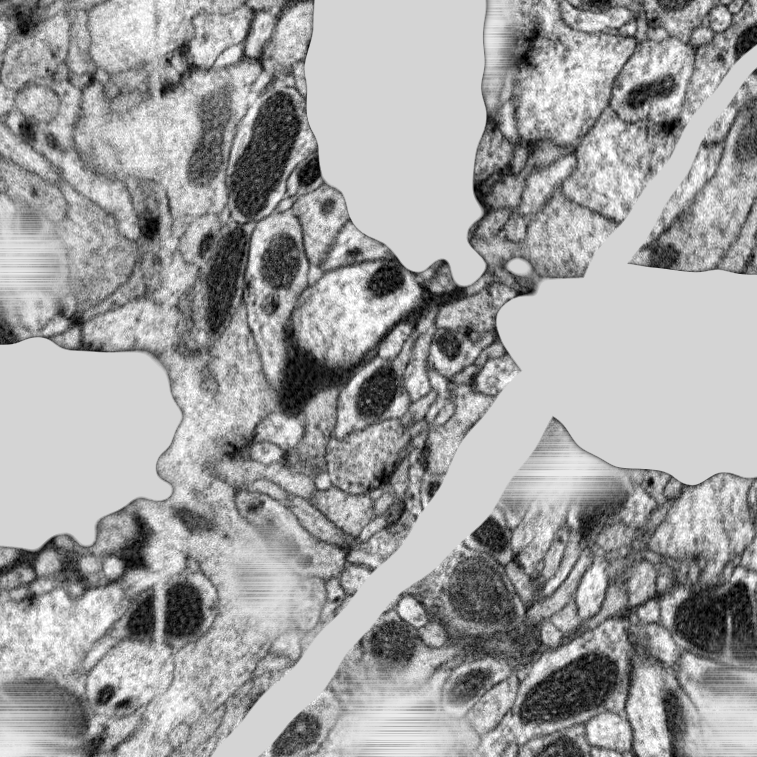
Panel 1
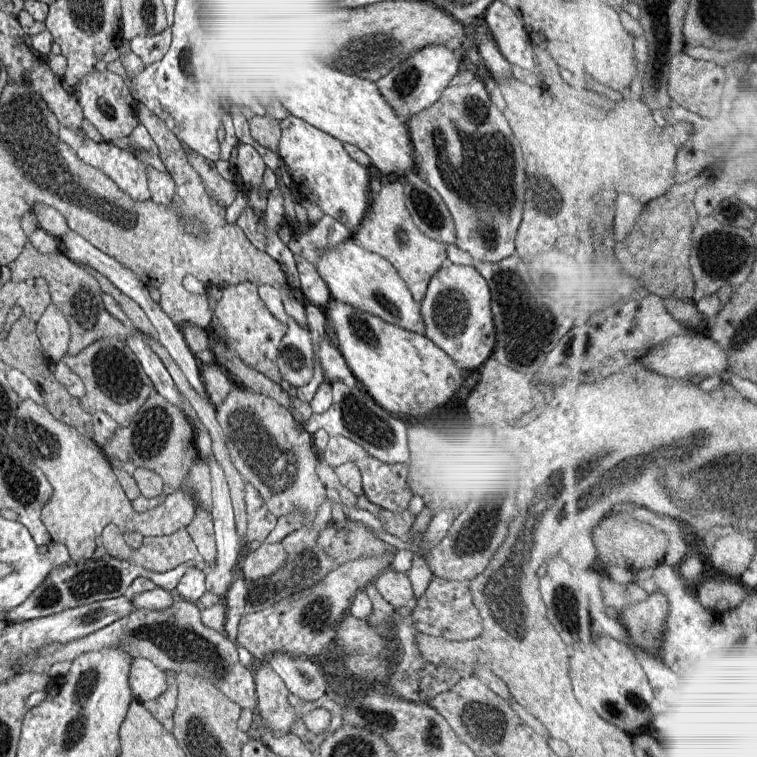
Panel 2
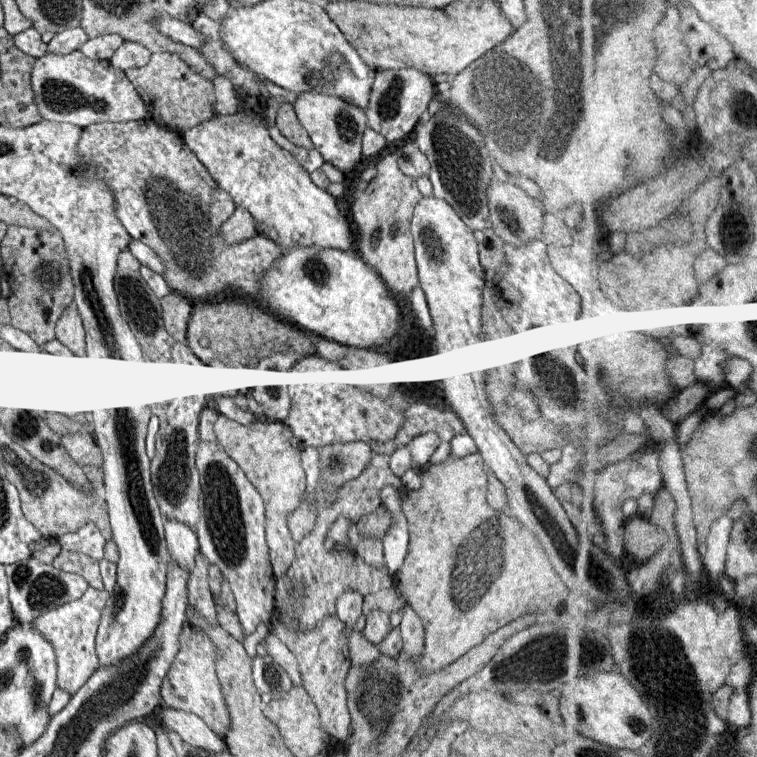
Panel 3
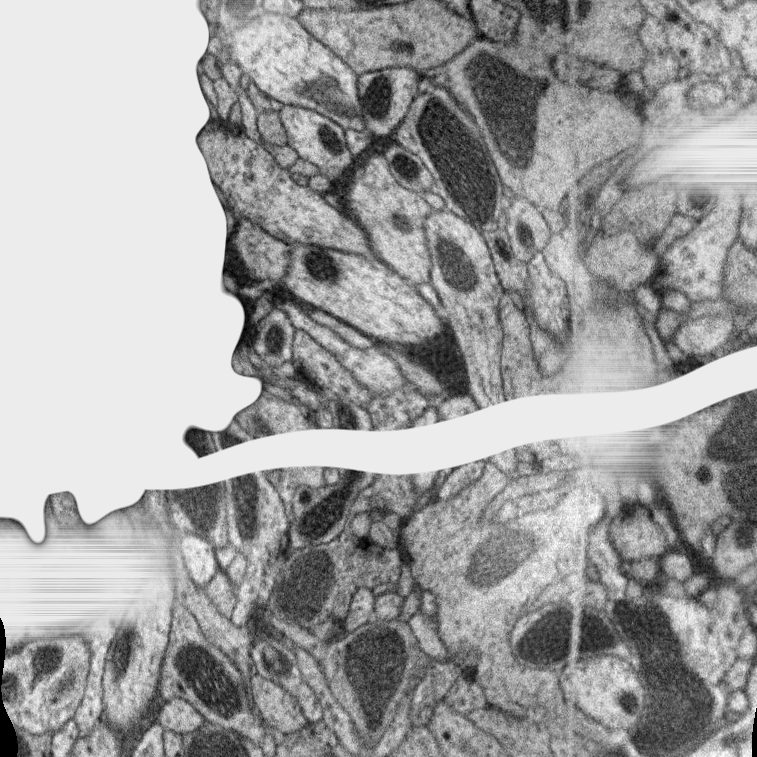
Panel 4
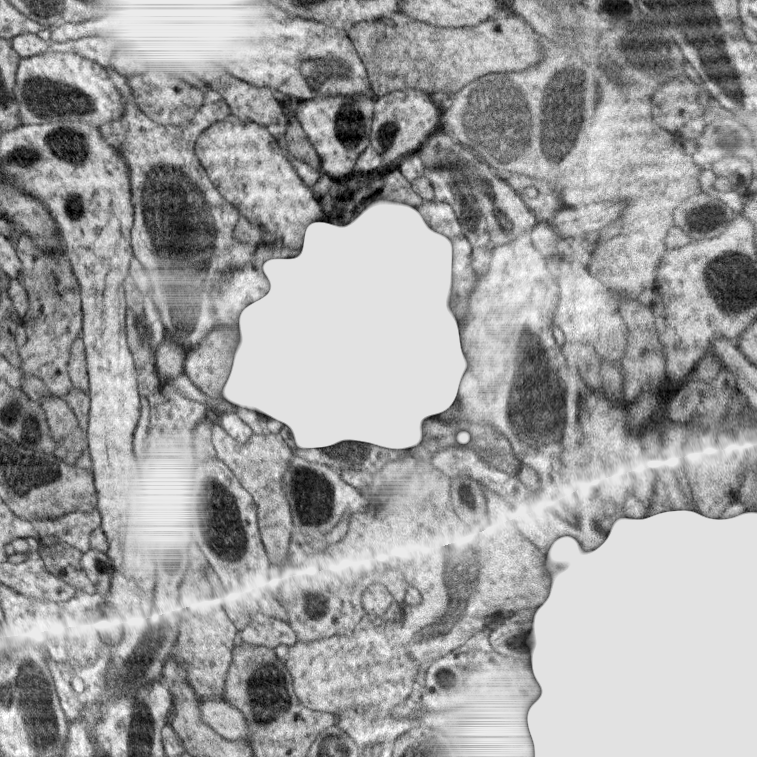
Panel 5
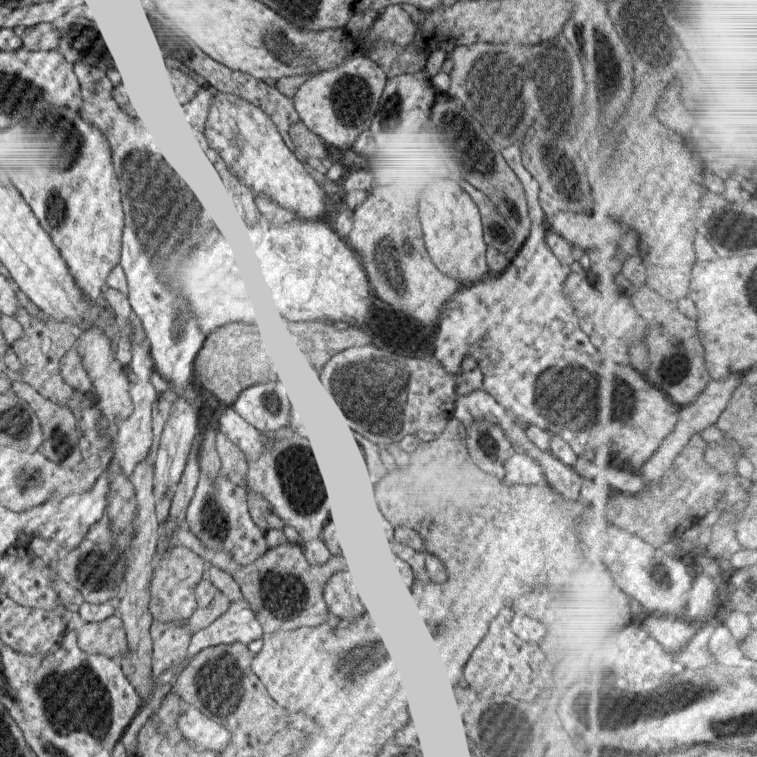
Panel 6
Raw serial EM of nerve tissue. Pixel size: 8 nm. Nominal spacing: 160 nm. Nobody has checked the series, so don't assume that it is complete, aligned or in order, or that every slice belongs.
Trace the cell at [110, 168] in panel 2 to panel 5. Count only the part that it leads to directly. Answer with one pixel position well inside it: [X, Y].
[183, 233]

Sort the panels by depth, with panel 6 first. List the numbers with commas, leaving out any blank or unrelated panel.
6, 5, 3, 4, 1, 2

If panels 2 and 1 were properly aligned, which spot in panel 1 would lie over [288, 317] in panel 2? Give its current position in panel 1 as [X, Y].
[446, 306]

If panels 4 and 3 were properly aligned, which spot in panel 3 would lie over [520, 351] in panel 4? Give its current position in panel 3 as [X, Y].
[518, 381]

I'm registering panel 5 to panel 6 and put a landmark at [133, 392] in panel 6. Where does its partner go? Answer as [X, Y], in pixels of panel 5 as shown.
[134, 386]

